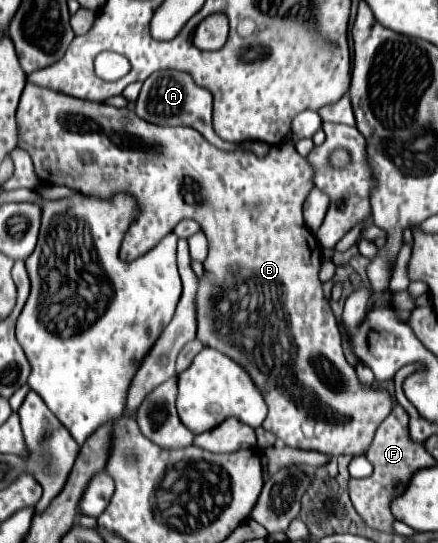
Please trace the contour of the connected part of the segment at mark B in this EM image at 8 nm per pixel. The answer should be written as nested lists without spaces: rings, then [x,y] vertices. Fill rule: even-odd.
[[[27,83],[25,89],[23,89],[23,95],[21,95],[21,101],[19,101],[19,107],[17,107],[17,129],[19,129],[19,145],[17,147],[31,155],[33,165],[35,165],[35,175],[39,177],[41,183],[65,185],[69,189],[77,189],[81,193],[91,193],[91,195],[103,197],[103,199],[111,197],[111,195],[115,195],[119,191],[127,191],[127,193],[137,197],[139,205],[143,205],[141,207],[143,213],[131,225],[131,229],[127,231],[127,235],[123,239],[123,245],[121,245],[121,259],[123,261],[133,261],[139,255],[147,253],[167,233],[173,232],[173,227],[181,219],[189,219],[191,217],[193,221],[197,221],[201,231],[205,233],[205,237],[209,241],[209,255],[207,255],[207,261],[203,263],[205,271],[203,271],[203,277],[199,277],[199,289],[197,289],[197,297],[195,297],[195,305],[197,305],[197,339],[203,341],[205,347],[211,347],[211,349],[217,349],[221,353],[227,353],[235,363],[239,363],[251,375],[253,383],[257,385],[257,389],[261,391],[261,395],[263,395],[263,399],[265,399],[265,403],[269,407],[269,413],[267,413],[267,419],[263,421],[263,427],[267,431],[271,431],[275,437],[283,439],[289,447],[313,449],[313,451],[321,451],[325,455],[335,455],[335,457],[337,455],[357,457],[357,455],[365,455],[367,453],[377,427],[391,413],[393,405],[391,405],[391,397],[389,397],[387,389],[375,389],[375,387],[363,385],[357,379],[355,367],[351,367],[347,363],[345,355],[343,355],[341,333],[339,333],[337,321],[335,321],[335,317],[331,313],[331,307],[329,307],[327,299],[323,297],[323,289],[321,289],[321,281],[319,281],[321,245],[319,245],[319,241],[315,241],[315,235],[305,227],[303,215],[301,215],[303,201],[309,195],[309,191],[315,187],[315,183],[313,183],[315,171],[311,169],[311,163],[295,151],[291,141],[285,141],[281,145],[271,147],[267,157],[255,157],[253,153],[247,153],[247,151],[221,151],[221,149],[213,147],[199,131],[195,131],[191,127],[161,127],[161,125],[153,125],[153,123],[147,123],[141,117],[137,117],[131,109],[115,109],[115,107],[105,105],[105,103],[91,103],[91,101],[75,99],[75,97],[69,97],[69,95],[63,95],[63,93],[57,93],[57,91],[51,91],[51,89],[37,87],[33,83]],[[231,283],[233,283],[233,289],[235,289],[233,295],[245,295],[245,297],[235,301],[231,305],[231,309],[227,311],[227,315],[225,315],[225,295],[229,295],[227,289],[231,287]],[[307,425],[311,427],[311,435],[305,433]]]

